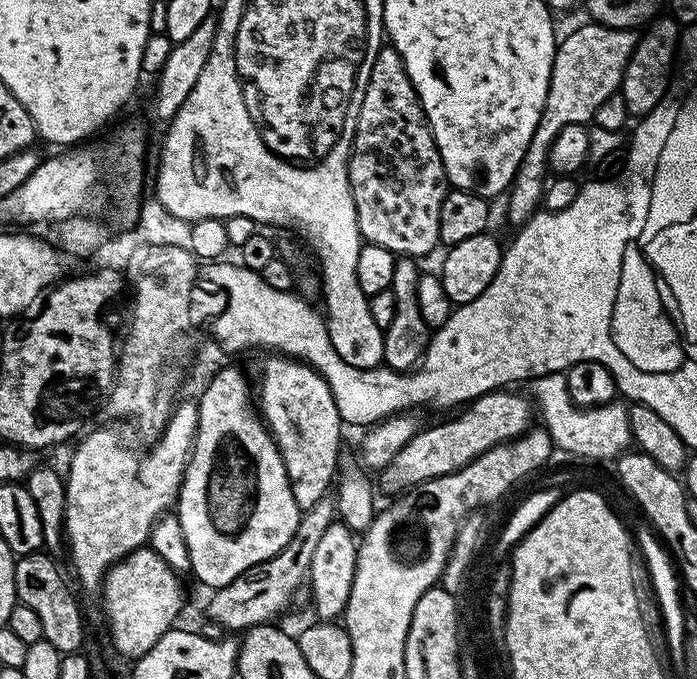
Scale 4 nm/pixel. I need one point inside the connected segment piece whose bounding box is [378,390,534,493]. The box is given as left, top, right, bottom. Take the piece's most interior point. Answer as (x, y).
(492, 419)

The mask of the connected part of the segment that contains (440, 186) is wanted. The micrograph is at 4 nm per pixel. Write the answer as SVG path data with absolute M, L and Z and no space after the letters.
M391 46L381 47L370 70L370 82L366 82L352 139L352 152L348 156L348 189L354 198L358 230L364 244L382 246L400 258L421 258L438 248L438 218L442 218L442 202L450 191L448 175L444 172L442 154L432 136L432 127L428 125L402 58Z

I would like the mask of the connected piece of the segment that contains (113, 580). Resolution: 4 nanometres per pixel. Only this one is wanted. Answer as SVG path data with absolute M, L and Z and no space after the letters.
M150 546L131 552L109 568L100 594L110 638L118 653L129 660L140 659L175 625L184 602L179 580L179 575Z

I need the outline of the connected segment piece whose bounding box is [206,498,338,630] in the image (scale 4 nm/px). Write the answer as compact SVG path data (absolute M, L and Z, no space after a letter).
M325 498L314 502L314 506L310 506L301 515L300 525L296 527L296 533L290 538L288 545L274 554L274 558L255 564L253 568L234 578L234 582L215 589L209 595L212 597L208 600L207 619L220 624L225 630L247 630L259 624L273 623L275 616L291 602L300 583L305 583L310 570L310 558L314 558L314 549L318 547L326 526L333 524L337 516L335 499Z

